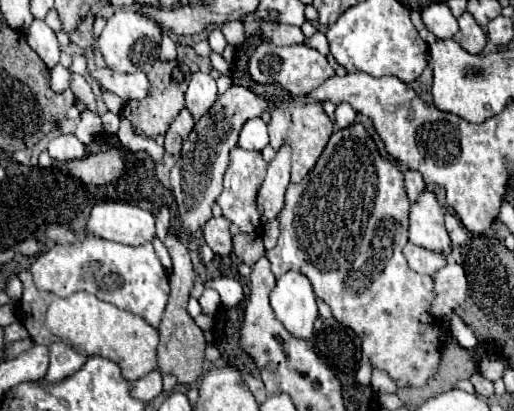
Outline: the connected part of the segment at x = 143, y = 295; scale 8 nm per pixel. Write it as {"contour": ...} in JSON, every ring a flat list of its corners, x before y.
{"contour":[[89,236,89,240,85,240,85,244,77,244,77,248,53,246,45,250,31,262,29,272,33,274,33,282,39,290,53,292,61,298,85,290,103,302,143,316,155,328,161,322,169,298,167,272,161,266,151,242,141,246,127,246]]}

